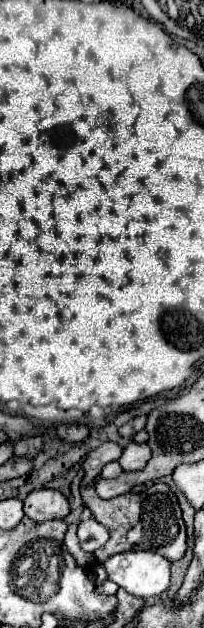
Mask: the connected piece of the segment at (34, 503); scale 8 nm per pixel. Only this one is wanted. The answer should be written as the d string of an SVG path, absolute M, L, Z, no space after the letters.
M50 488L32 490L24 500L24 512L30 520L46 522L46 520L64 520L70 514L68 498Z

